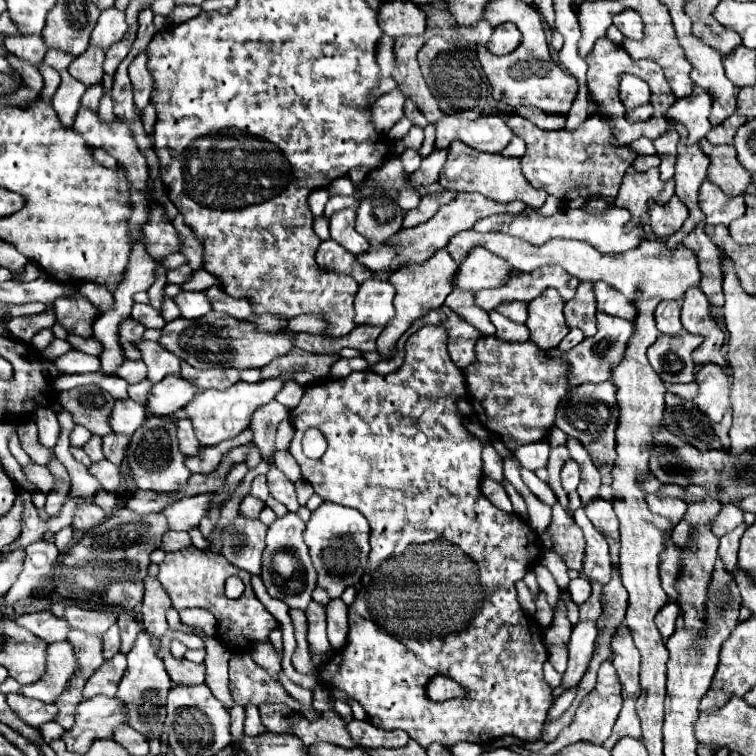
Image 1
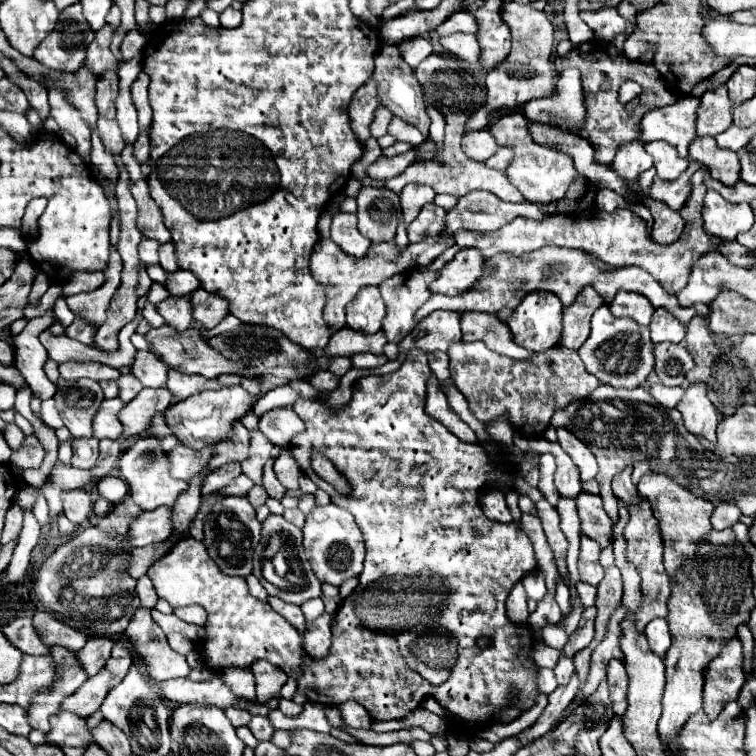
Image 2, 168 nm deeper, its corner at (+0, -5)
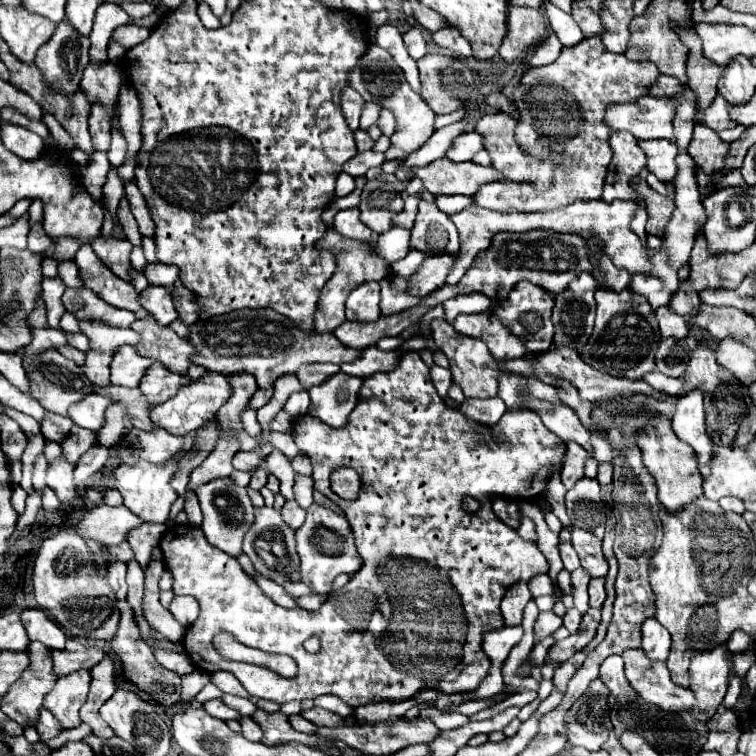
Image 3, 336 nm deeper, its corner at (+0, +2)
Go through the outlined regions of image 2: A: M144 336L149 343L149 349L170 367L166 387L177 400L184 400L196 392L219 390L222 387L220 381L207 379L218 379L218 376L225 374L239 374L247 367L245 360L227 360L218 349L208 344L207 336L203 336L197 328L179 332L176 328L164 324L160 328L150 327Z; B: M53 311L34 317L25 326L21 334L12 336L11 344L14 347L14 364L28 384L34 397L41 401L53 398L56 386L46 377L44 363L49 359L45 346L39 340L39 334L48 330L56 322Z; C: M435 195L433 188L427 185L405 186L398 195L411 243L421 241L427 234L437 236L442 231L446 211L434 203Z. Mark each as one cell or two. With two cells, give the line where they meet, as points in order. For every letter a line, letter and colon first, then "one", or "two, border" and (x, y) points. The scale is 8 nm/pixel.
A: two, border (170, 369), (175, 368), (188, 373), (199, 373), (208, 377)
B: one
C: two, border (433, 203), (427, 202), (407, 224)

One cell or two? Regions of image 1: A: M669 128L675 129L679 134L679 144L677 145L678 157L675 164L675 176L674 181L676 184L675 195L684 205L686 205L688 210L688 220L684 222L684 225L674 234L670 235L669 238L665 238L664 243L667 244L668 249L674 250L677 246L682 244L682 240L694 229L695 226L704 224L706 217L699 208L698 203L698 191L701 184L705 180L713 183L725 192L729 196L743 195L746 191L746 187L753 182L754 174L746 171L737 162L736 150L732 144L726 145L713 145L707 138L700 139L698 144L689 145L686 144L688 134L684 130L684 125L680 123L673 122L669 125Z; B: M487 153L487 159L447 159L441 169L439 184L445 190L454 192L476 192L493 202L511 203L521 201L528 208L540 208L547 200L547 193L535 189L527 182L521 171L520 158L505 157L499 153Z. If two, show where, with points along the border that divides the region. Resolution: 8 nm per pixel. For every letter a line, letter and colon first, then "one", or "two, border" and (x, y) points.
A: two, border (698, 143), (698, 147), (708, 159), (707, 179)
B: one

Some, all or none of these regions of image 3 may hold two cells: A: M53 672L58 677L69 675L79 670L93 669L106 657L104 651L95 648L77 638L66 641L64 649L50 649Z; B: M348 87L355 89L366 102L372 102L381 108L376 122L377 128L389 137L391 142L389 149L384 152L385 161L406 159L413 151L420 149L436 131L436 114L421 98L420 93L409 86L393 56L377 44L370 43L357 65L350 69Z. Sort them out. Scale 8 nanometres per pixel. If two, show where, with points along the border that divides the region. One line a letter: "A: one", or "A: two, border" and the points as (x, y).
A: one
B: two, border (381, 108), (386, 108), (394, 117), (395, 126), (390, 138)

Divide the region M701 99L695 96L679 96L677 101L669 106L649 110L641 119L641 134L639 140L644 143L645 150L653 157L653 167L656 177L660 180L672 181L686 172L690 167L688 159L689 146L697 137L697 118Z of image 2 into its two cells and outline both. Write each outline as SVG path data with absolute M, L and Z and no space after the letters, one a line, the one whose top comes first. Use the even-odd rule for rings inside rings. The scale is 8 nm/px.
M679 96L669 106L649 110L641 119L642 143L662 140L675 148L681 158L688 158L689 146L697 137L697 118L701 99L695 96Z
M662 140L644 143L645 150L653 157L653 167L656 169L656 177L660 180L672 181L686 172L690 167L688 158L681 158L675 146Z

